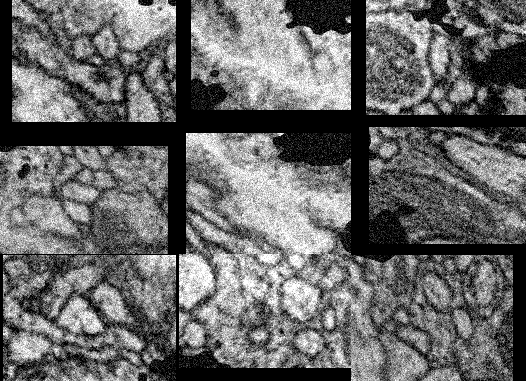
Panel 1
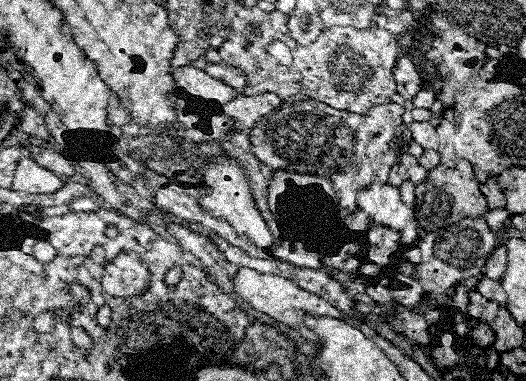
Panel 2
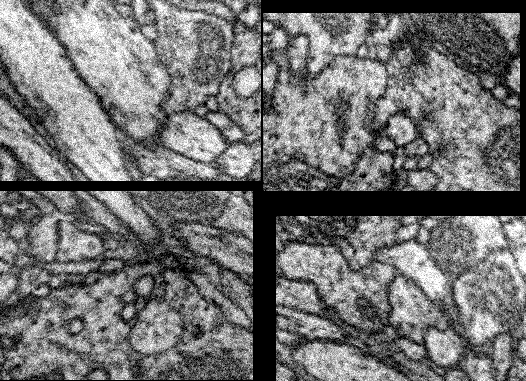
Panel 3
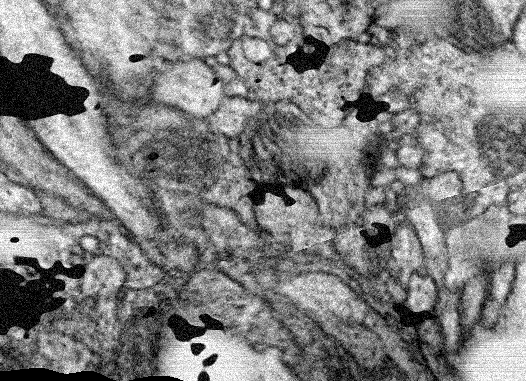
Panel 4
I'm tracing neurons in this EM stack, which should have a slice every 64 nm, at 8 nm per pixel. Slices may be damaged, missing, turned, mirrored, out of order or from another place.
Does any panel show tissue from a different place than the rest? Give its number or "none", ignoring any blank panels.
none

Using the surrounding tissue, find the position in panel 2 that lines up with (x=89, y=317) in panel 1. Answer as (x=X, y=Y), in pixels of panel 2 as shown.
(x=45, y=177)

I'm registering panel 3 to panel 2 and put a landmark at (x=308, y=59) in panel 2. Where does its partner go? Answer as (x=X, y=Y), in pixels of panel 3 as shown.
(x=300, y=109)

